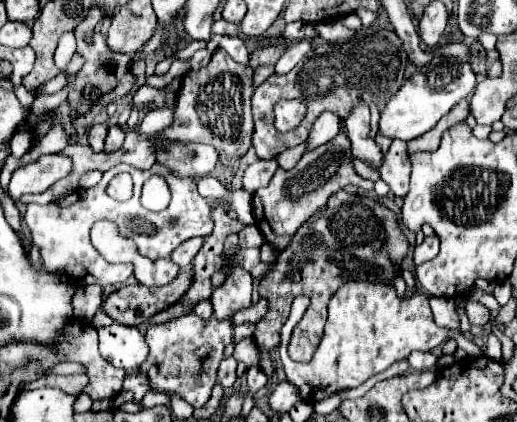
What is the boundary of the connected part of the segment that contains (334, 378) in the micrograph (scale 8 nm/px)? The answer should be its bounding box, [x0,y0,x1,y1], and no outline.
[279,280,484,404]

